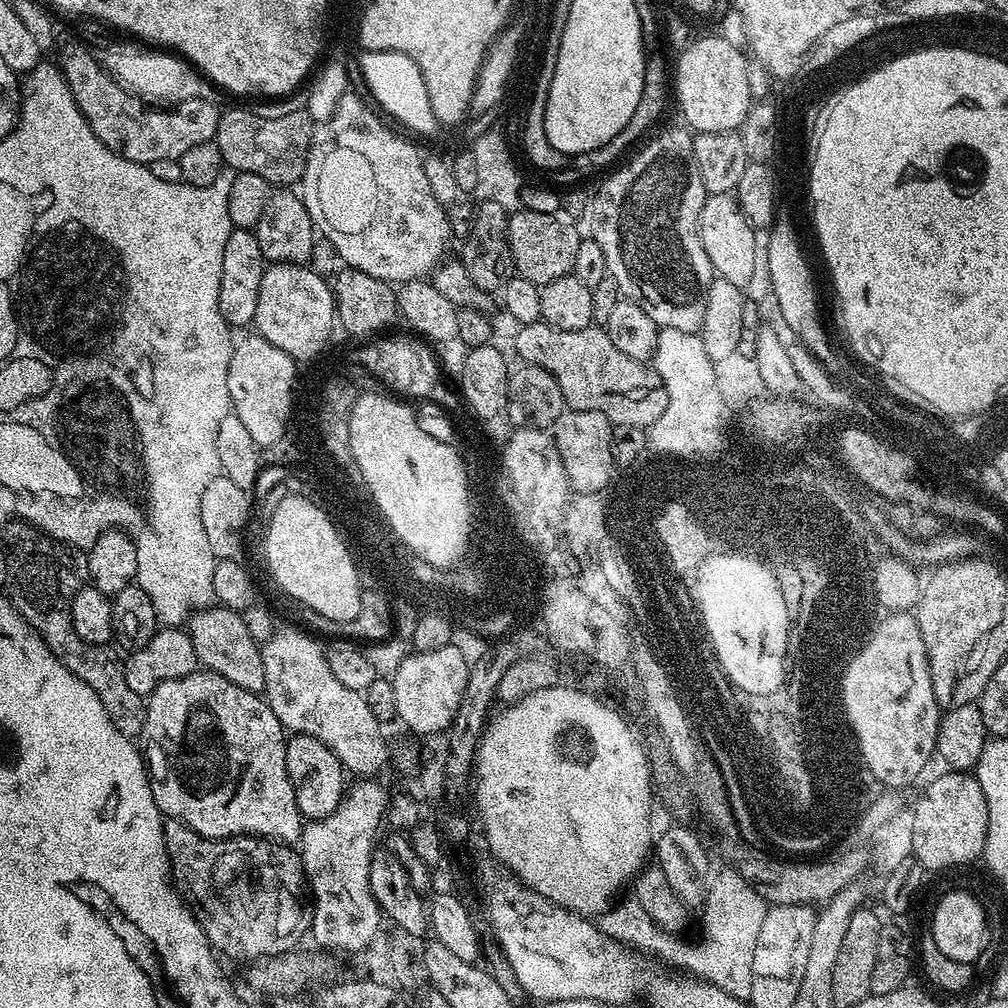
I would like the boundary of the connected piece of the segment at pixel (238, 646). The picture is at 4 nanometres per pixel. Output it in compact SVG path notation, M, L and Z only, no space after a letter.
M209 606L193 612L186 624L188 637L194 642L197 661L207 671L230 678L234 686L260 694L264 690L264 667L262 666L261 645L252 637L243 615L233 608Z

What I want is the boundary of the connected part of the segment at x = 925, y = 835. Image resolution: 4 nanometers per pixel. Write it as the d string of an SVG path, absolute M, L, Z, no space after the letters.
M944 770L924 788L912 812L911 855L925 868L952 868L979 857L988 837L986 794L971 771Z

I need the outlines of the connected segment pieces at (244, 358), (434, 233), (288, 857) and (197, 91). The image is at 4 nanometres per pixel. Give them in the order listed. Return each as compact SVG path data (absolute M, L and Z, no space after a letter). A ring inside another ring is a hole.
M250 334L235 341L230 354L230 366L226 374L228 402L231 411L242 418L242 426L250 438L261 449L273 446L289 431L284 416L294 416L292 406L292 387L296 384L297 361L293 360L285 350L271 345L266 338Z
M341 98L334 113L313 127L309 167L300 179L299 196L319 235L332 244L347 267L389 282L431 277L445 259L448 239L454 236L449 213L430 194L426 176L420 176L424 160L416 164L421 153L412 156L417 145L395 136L378 117L362 117L360 133L344 144L341 112L355 108L354 101Z
M171 818L165 819L164 822L164 845L168 851L168 867L172 873L175 887L179 888L185 901L190 905L196 914L196 920L200 924L201 930L206 934L209 944L217 953L225 952L228 956L233 956L236 960L256 960L263 961L265 958L273 956L282 956L286 952L291 952L297 947L296 943L303 938L304 932L310 928L310 912L307 907L300 905L300 895L306 892L306 877L304 874L304 863L300 860L299 855L294 851L291 852L289 845L284 842L274 840L265 840L263 836L231 836L225 840L211 840L202 834L198 834L190 826L186 826L181 820Z
M132 38L120 39L124 40L116 40L98 52L98 59L105 74L118 82L122 90L132 93L149 106L171 106L183 100L199 100L209 95L209 81L183 56L168 50L157 50Z

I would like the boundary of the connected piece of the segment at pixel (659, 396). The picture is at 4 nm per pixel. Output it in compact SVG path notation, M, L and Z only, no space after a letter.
M541 322L521 324L515 330L516 352L521 356L519 359L550 370L569 409L594 410L614 426L625 424L624 428L628 430L644 430L647 424L659 425L668 402L662 378L656 373L655 367L622 354L622 350L610 342L603 327L562 330Z

